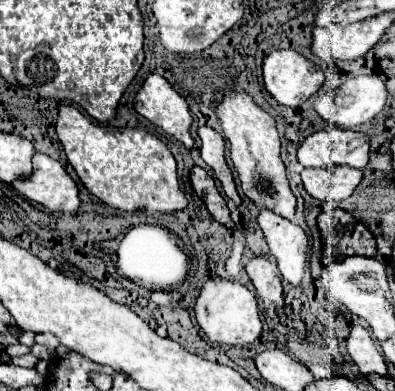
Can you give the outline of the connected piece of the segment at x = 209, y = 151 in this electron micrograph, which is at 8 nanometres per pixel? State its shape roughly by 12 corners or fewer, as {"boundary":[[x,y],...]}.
{"boundary":[[208,126],[198,136],[202,160],[214,170],[224,194],[238,206],[230,166],[224,158],[224,138]]}

